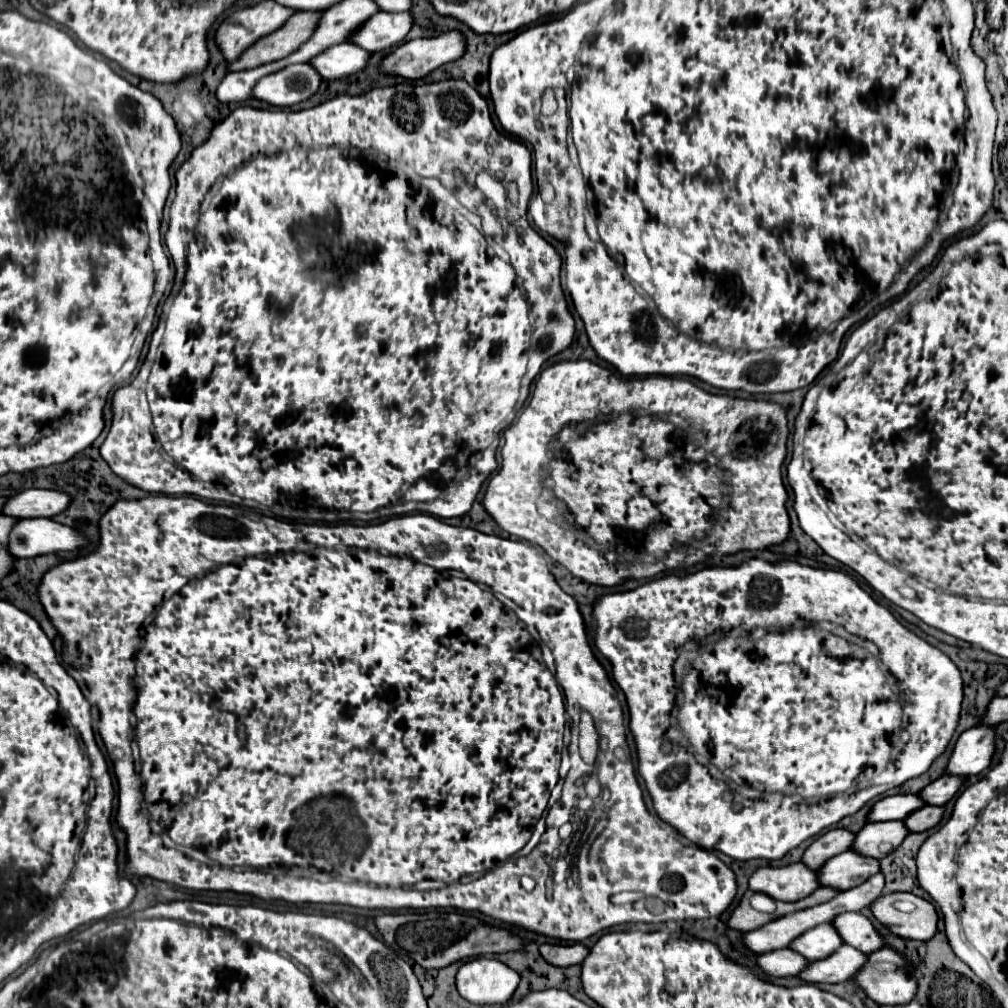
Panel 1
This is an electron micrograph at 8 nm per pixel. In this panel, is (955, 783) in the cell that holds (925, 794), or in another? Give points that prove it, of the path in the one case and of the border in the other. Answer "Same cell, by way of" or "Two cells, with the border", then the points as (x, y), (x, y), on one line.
Same cell, by way of (940, 791)

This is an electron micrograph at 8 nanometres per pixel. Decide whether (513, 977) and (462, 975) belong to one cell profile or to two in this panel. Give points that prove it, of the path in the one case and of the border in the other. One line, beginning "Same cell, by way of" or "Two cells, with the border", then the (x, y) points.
Same cell, by way of (496, 977), (475, 972)

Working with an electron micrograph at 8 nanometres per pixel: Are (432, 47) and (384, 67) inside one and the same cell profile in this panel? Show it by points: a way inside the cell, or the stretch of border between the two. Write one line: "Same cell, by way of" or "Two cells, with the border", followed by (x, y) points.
Same cell, by way of (413, 49)

